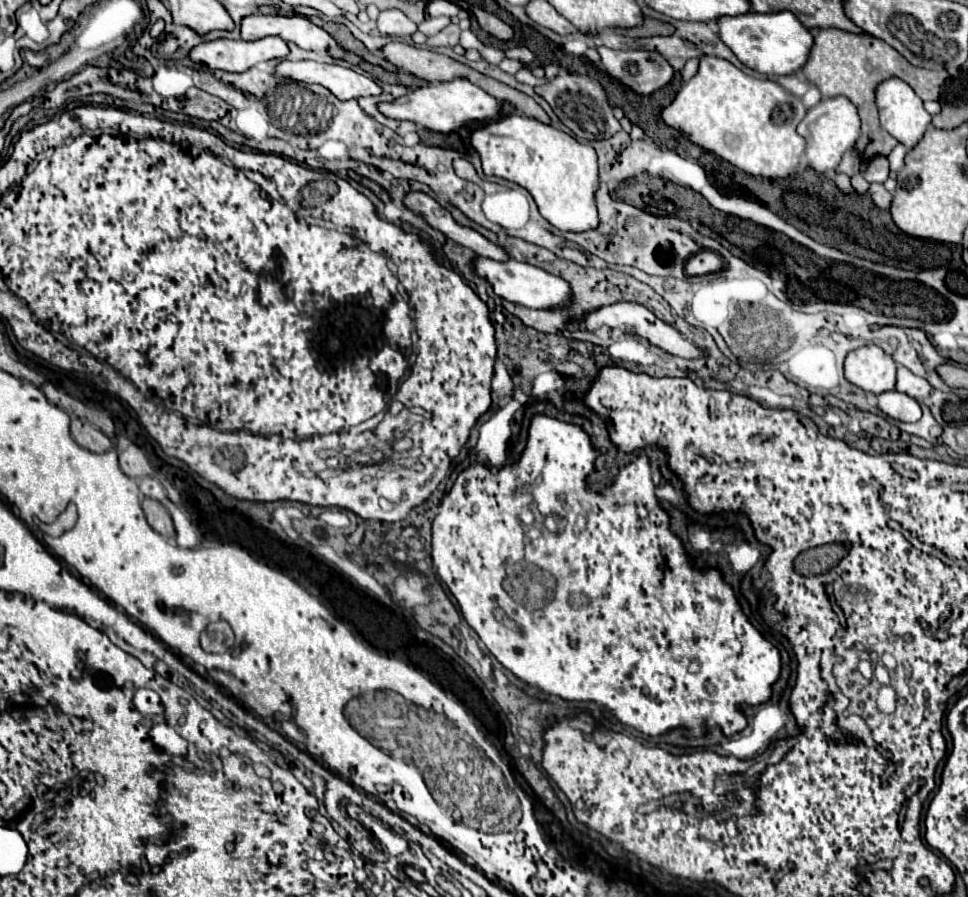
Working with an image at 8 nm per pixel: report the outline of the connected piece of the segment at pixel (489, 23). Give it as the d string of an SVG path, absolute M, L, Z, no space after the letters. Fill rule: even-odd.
M474 7L474 15L476 15L480 27L482 27L486 33L490 33L490 35L502 39L502 41L512 39L512 35L514 35L512 27L506 25L506 23L504 23L502 19L498 19L496 15L492 15L492 13L488 13L488 11L480 9L480 7Z

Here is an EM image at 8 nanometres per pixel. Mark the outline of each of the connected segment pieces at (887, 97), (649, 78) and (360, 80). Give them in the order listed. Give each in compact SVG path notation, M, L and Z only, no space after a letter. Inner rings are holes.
M886 79L876 89L876 103L882 127L906 149L914 149L932 123L914 89L900 79Z
M598 47L598 53L602 57L600 67L638 95L652 95L674 77L672 67L656 51L614 51Z
M282 61L276 67L278 77L290 77L298 83L318 83L330 89L340 101L350 101L366 95L380 95L382 87L366 75L340 65L316 61Z

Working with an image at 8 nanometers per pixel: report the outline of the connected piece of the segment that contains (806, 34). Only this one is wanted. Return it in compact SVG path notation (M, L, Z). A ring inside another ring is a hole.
M778 11L774 15L750 13L736 15L734 19L726 17L718 19L718 27L720 39L734 51L734 55L746 67L764 75L796 75L806 65L814 45L812 33L790 11Z

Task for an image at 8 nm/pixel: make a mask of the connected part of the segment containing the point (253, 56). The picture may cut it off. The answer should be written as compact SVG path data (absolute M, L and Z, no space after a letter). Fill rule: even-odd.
M266 37L258 41L218 39L194 47L194 51L190 51L190 59L194 63L204 63L210 69L242 73L262 61L284 59L288 53L290 47L280 37Z

